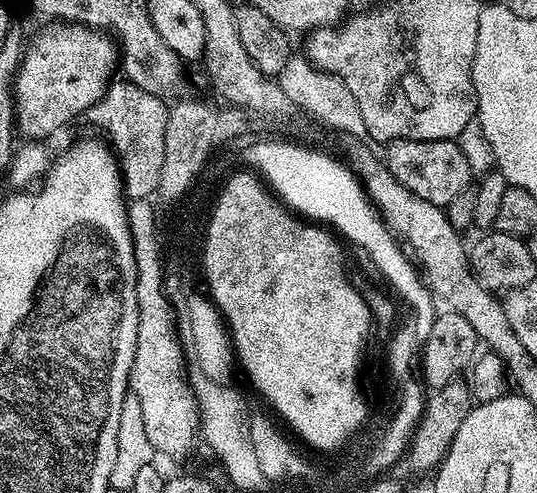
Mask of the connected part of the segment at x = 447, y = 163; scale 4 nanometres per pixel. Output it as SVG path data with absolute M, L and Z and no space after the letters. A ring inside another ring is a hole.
M396 139L385 144L384 162L386 168L416 197L428 201L436 207L446 206L460 193L464 193L472 183L472 174L464 153L452 139L440 141L416 141L415 139Z

